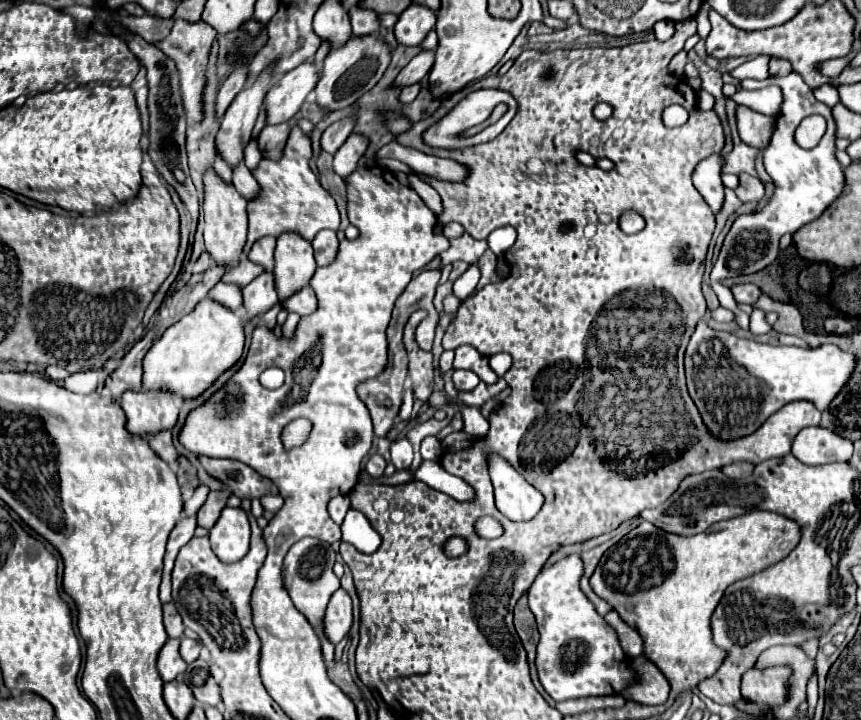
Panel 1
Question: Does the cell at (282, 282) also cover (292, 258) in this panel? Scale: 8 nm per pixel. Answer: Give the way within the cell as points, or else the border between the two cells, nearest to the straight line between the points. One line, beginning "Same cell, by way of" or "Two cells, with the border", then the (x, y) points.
Same cell, by way of (282, 270)

